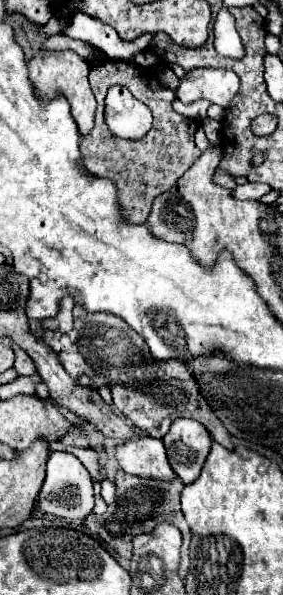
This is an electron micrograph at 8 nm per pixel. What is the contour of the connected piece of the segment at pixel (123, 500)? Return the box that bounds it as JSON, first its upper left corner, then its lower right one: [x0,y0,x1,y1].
[84,469,192,579]

